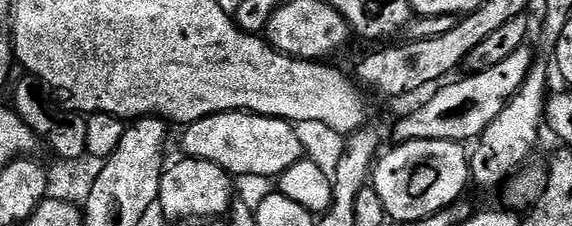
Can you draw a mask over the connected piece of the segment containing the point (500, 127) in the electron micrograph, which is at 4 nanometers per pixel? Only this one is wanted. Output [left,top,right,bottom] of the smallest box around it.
[470,60,550,187]

